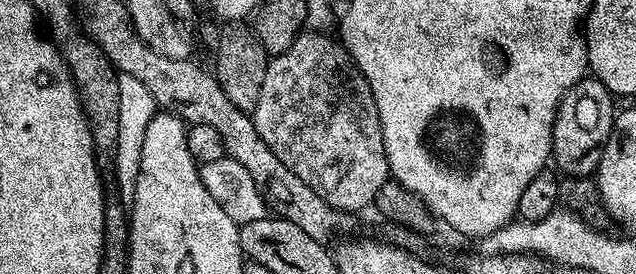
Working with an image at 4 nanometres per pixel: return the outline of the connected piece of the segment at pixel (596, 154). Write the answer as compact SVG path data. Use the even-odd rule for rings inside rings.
M584 77L563 94L563 99L555 114L550 158L563 170L564 176L591 177L598 172L599 162L611 136L617 114L617 107L614 107L611 102L613 102L611 92L600 79L594 77Z

